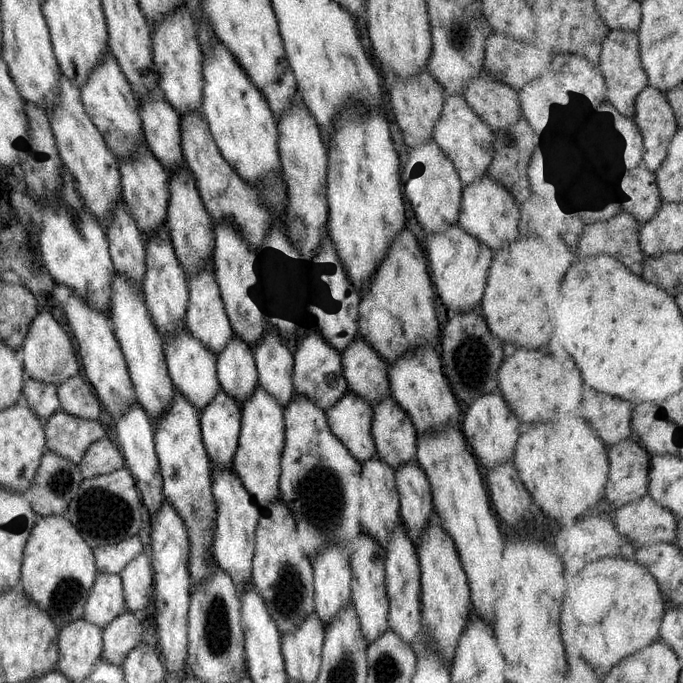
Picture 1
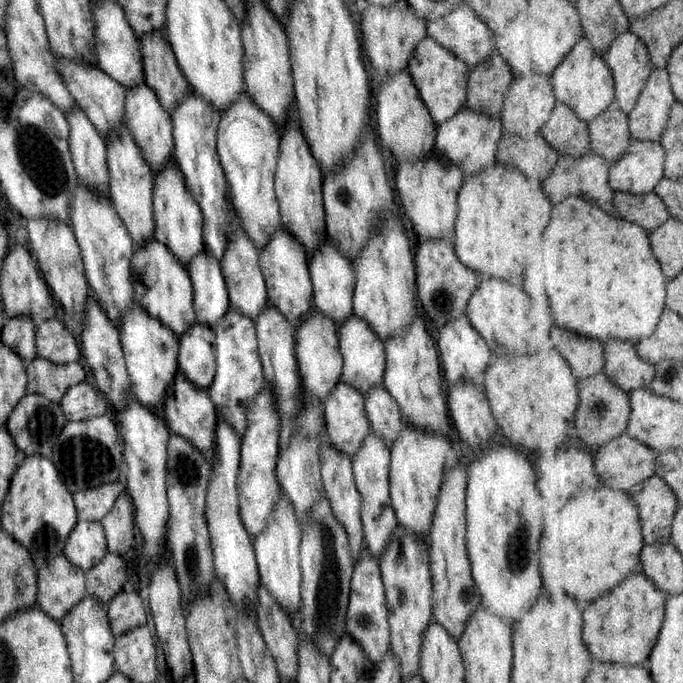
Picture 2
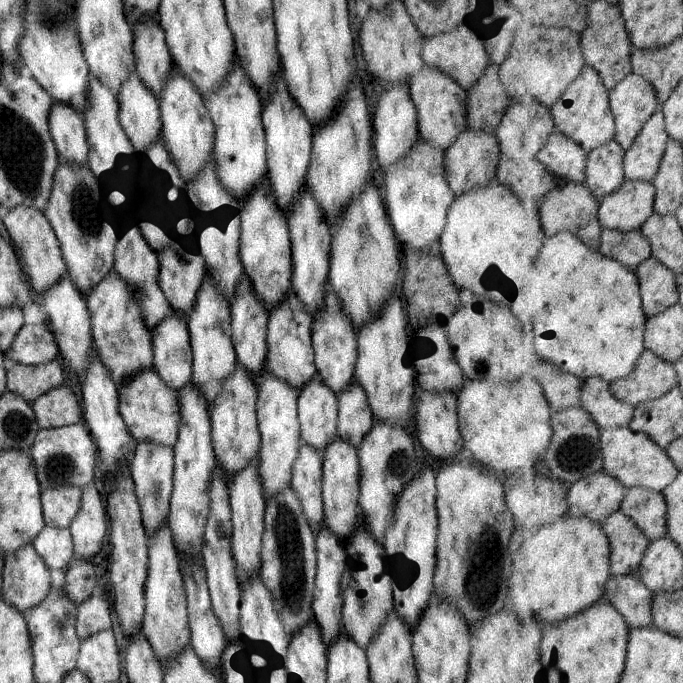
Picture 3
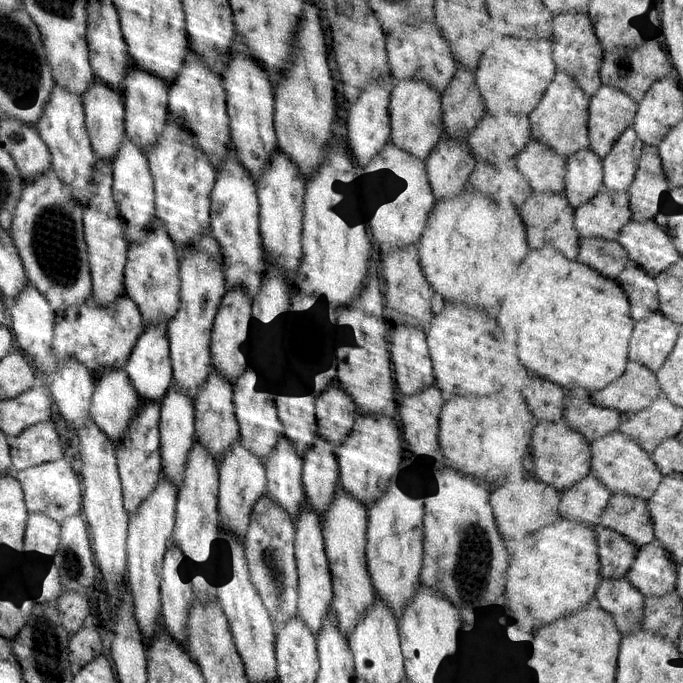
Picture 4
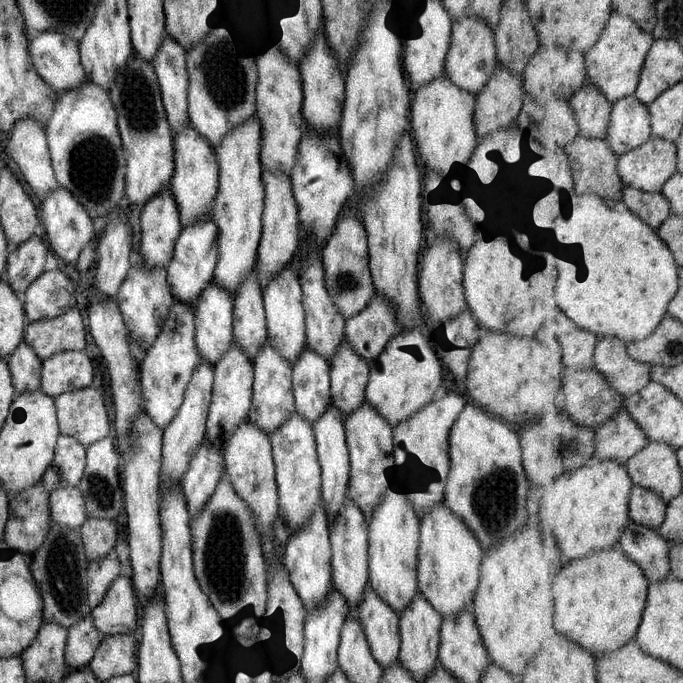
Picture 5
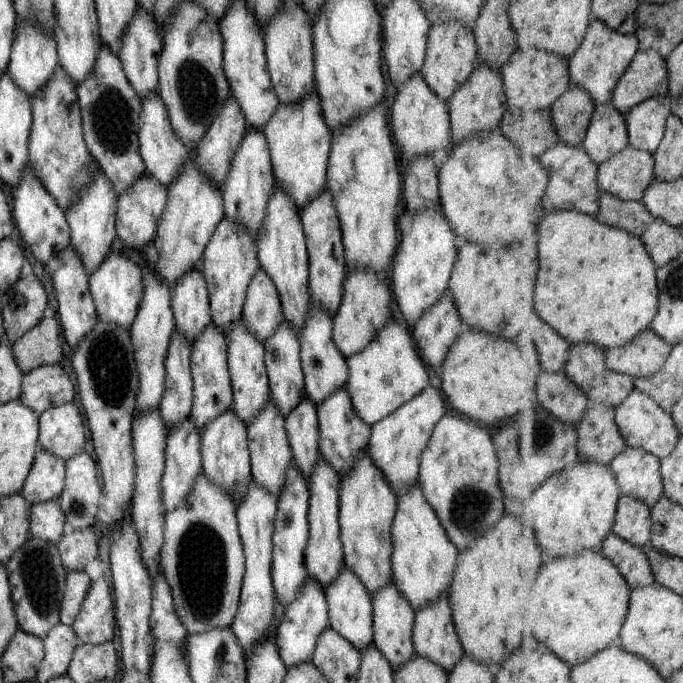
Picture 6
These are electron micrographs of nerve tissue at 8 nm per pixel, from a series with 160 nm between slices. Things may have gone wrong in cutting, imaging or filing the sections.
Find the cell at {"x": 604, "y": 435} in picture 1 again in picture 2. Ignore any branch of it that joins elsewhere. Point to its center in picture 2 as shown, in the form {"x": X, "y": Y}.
{"x": 587, "y": 355}

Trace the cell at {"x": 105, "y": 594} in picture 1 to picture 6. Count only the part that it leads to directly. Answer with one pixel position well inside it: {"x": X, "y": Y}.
{"x": 47, "y": 522}

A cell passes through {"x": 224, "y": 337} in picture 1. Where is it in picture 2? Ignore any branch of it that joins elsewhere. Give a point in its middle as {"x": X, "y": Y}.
{"x": 177, "y": 216}

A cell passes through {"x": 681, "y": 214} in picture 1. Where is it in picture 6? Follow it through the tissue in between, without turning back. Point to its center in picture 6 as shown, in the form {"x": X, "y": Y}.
{"x": 628, "y": 176}

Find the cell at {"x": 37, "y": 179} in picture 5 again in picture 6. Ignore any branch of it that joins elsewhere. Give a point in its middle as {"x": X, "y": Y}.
{"x": 4, "y": 120}

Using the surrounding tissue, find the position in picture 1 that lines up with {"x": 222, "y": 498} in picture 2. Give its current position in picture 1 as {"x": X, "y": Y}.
{"x": 240, "y": 546}

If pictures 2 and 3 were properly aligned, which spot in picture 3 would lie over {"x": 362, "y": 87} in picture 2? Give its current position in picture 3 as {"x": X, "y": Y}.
{"x": 361, "y": 118}

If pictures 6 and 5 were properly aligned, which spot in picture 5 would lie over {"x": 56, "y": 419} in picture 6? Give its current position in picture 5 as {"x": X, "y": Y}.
{"x": 77, "y": 395}

